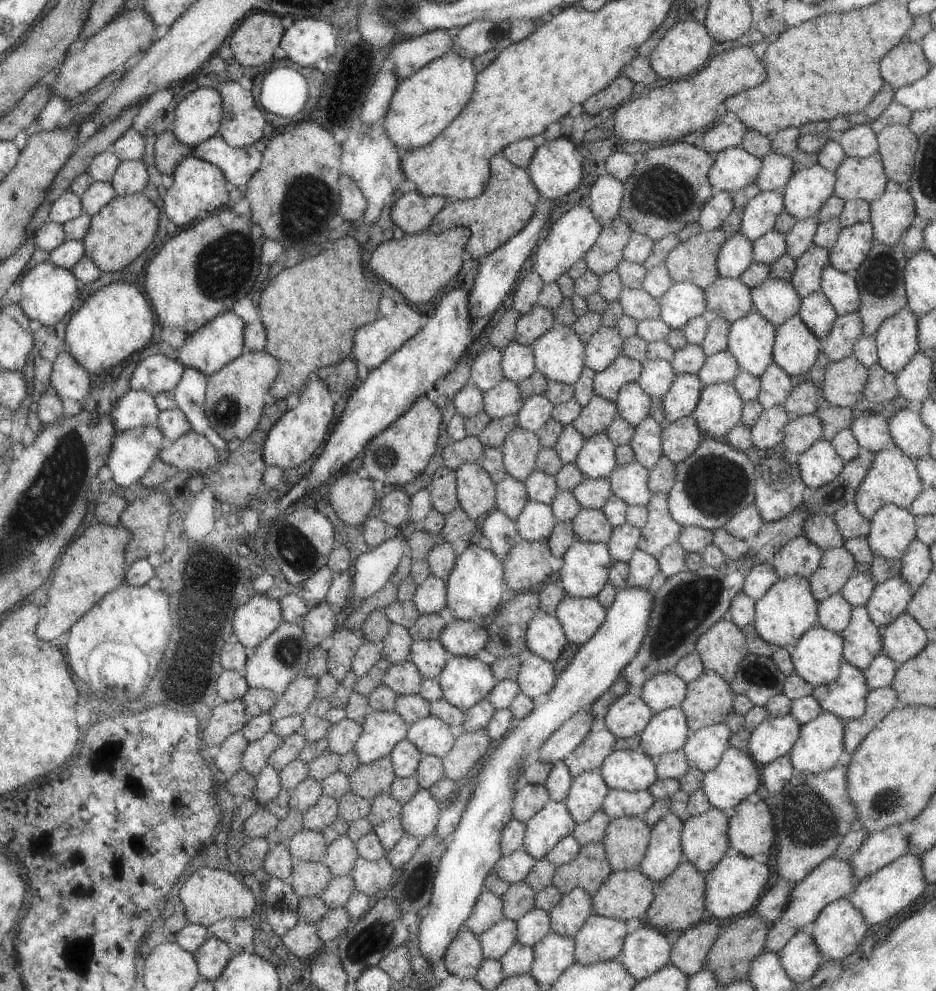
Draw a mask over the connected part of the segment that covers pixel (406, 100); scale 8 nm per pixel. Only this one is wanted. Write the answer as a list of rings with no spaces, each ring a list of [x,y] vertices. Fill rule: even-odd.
[[[449,52],[398,82],[380,126],[386,138],[396,147],[396,152],[400,158],[408,151],[431,143],[443,131],[443,128],[446,128],[447,124],[450,124],[459,115],[459,112],[469,101],[471,92],[475,87],[476,74],[468,59],[460,58]]]

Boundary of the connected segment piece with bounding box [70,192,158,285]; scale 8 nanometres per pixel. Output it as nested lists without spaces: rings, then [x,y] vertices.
[[[141,192],[115,195],[104,208],[90,218],[87,233],[80,241],[84,256],[70,269],[73,278],[81,285],[94,282],[100,272],[117,272],[123,266],[136,262],[141,252],[153,241],[158,226],[155,206]]]

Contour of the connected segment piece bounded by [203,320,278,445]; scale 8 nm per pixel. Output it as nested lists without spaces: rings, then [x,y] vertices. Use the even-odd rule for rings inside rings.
[[[261,322],[244,324],[244,351],[234,360],[207,376],[203,413],[210,429],[227,444],[243,442],[259,423],[264,406],[263,394],[268,392],[278,374],[278,361],[264,352],[265,336]]]

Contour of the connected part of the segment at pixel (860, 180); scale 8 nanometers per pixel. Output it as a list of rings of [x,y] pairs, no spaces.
[[[877,153],[866,158],[846,157],[834,176],[832,196],[843,202],[858,199],[869,204],[881,196],[888,182]]]

